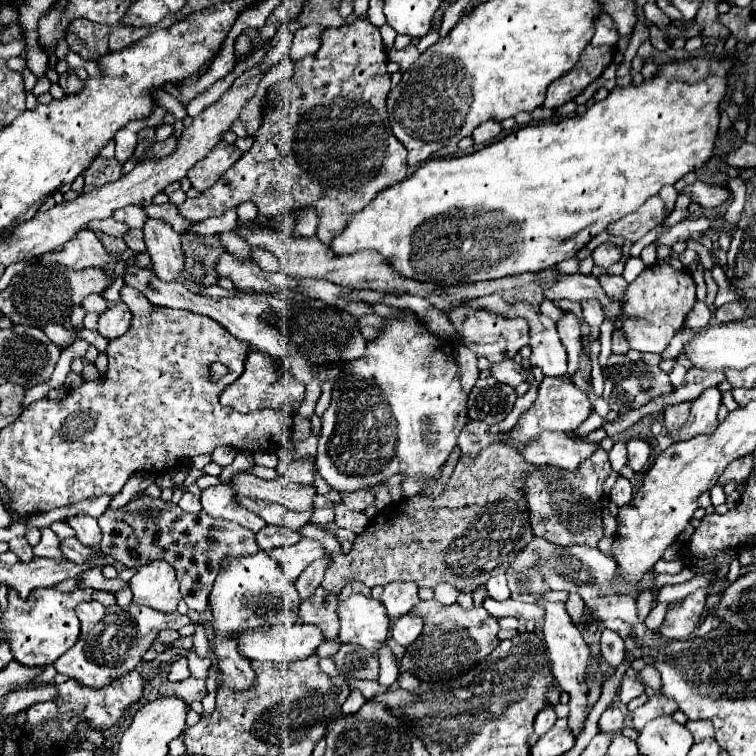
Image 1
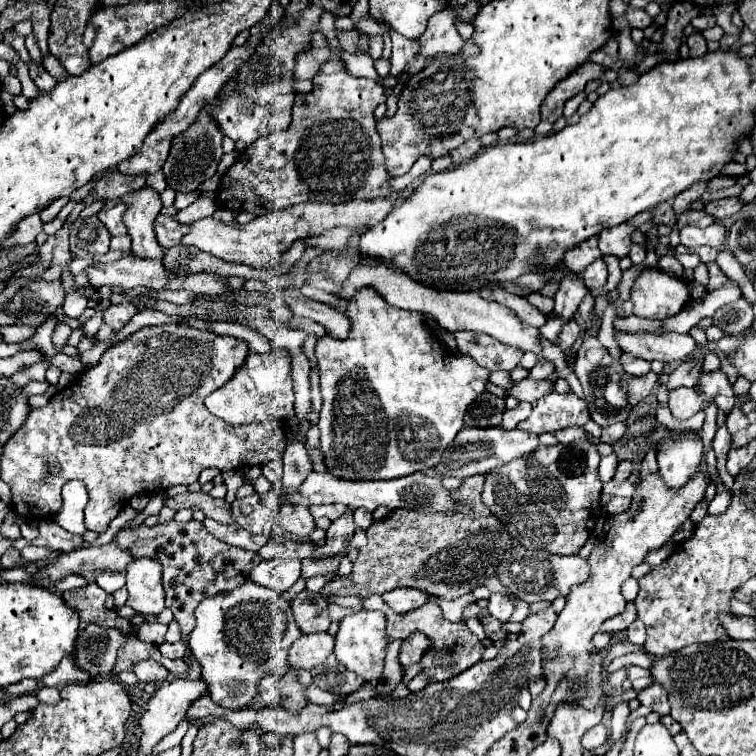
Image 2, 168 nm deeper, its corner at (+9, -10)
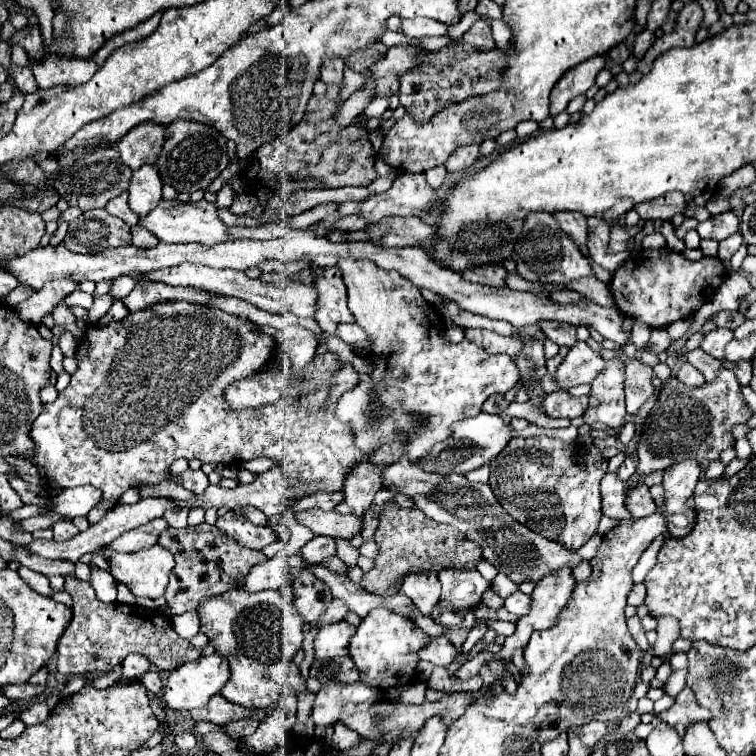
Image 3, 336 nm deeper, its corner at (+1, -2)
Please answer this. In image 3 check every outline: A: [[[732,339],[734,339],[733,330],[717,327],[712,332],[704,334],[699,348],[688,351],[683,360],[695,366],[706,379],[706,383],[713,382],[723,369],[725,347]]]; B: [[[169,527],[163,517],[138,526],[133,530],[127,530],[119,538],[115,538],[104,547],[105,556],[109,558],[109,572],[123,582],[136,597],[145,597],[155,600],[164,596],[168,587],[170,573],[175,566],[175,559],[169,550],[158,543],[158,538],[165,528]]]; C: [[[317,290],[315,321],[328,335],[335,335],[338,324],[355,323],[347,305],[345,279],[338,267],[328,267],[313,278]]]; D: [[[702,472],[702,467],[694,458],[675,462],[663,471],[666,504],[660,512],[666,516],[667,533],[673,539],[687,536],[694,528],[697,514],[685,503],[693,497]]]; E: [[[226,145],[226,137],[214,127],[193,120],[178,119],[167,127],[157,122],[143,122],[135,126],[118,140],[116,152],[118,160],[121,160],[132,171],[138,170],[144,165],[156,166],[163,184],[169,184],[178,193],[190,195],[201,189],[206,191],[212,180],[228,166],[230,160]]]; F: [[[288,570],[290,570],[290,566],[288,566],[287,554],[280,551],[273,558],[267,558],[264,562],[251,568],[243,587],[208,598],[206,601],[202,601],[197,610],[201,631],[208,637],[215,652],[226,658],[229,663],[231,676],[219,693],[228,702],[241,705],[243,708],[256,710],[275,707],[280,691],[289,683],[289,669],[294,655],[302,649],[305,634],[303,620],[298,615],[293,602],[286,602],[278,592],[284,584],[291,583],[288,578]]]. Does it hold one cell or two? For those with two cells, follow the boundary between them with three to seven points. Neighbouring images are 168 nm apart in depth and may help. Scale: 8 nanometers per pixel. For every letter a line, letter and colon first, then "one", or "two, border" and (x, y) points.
A: two, border (699, 347), (711, 356), (721, 360)
B: two, border (156, 542), (150, 547), (130, 552), (120, 552), (105, 546)
C: one
D: one
E: two, border (167, 127), (162, 146), (156, 165)
F: two, border (243, 587), (249, 591), (267, 588), (278, 590)

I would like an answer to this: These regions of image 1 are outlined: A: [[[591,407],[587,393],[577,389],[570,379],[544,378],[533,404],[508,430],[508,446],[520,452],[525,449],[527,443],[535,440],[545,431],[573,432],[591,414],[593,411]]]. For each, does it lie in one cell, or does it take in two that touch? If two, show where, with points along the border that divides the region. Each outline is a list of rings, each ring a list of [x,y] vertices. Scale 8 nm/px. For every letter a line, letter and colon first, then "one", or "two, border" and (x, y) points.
A: one

